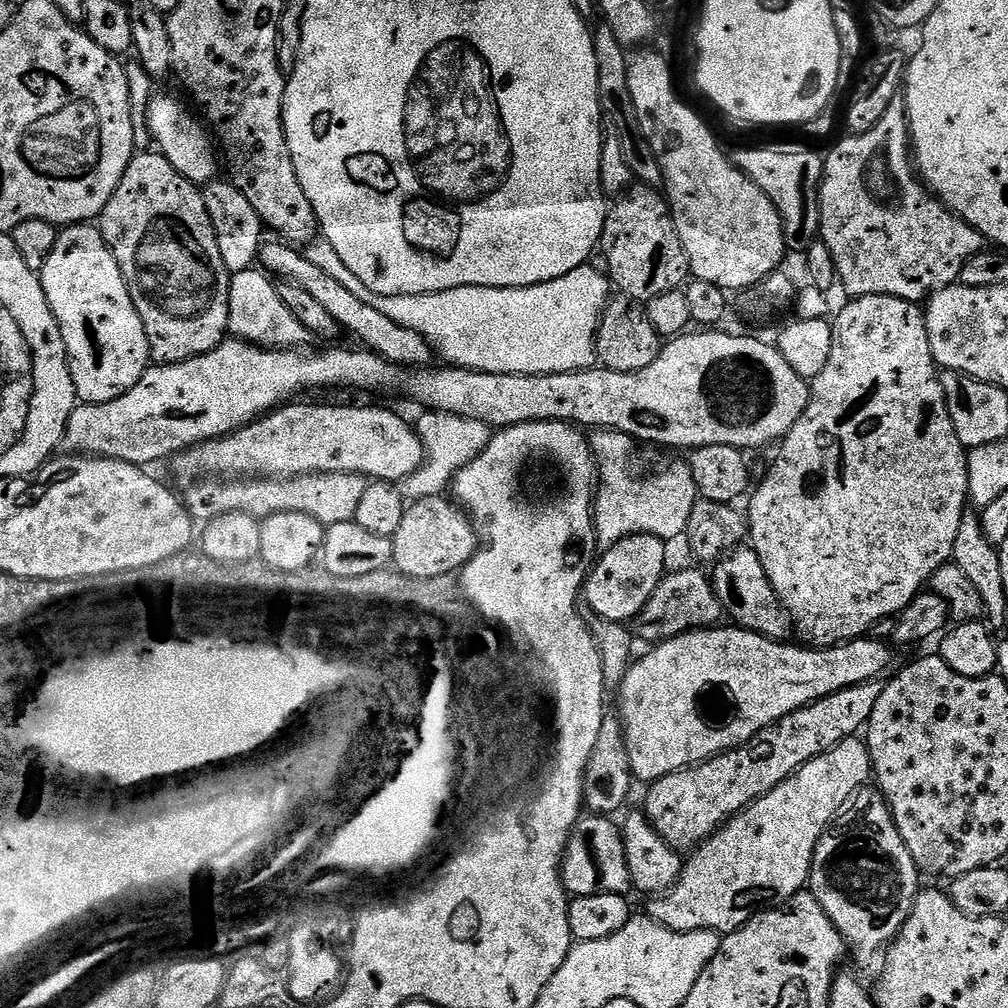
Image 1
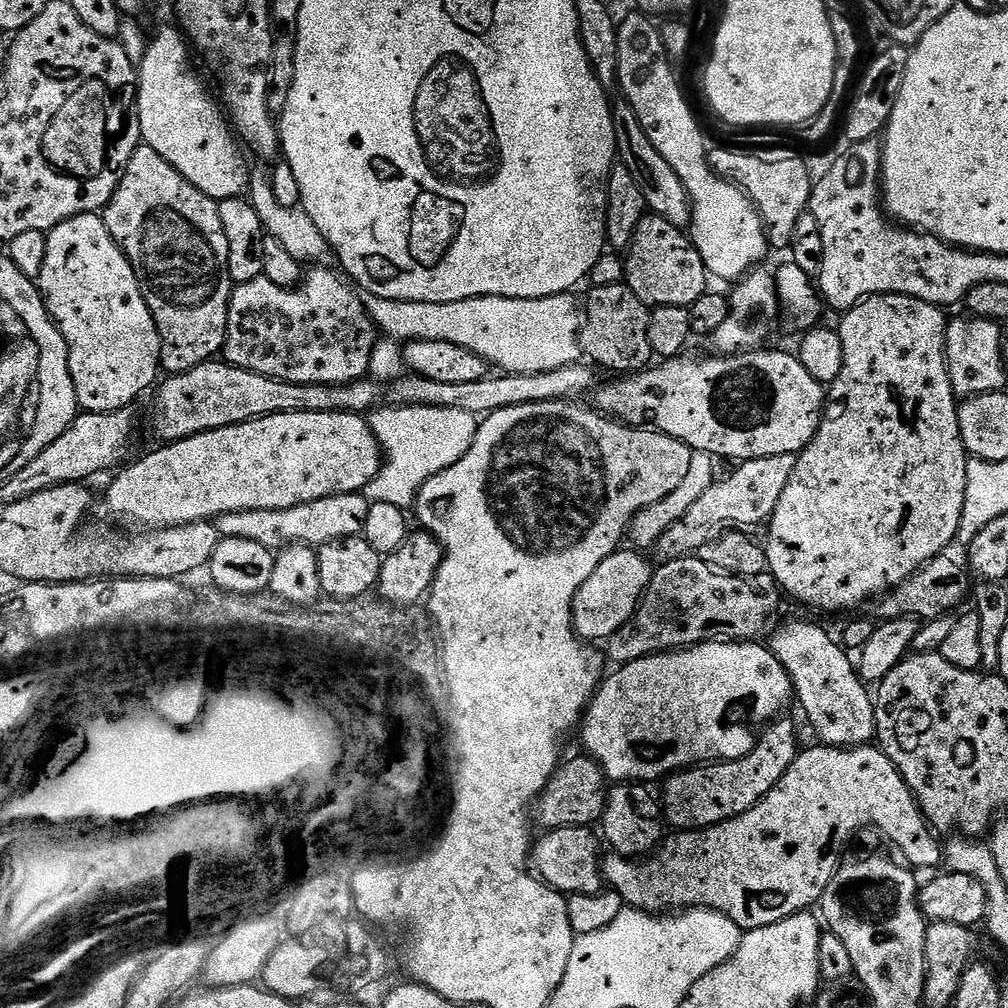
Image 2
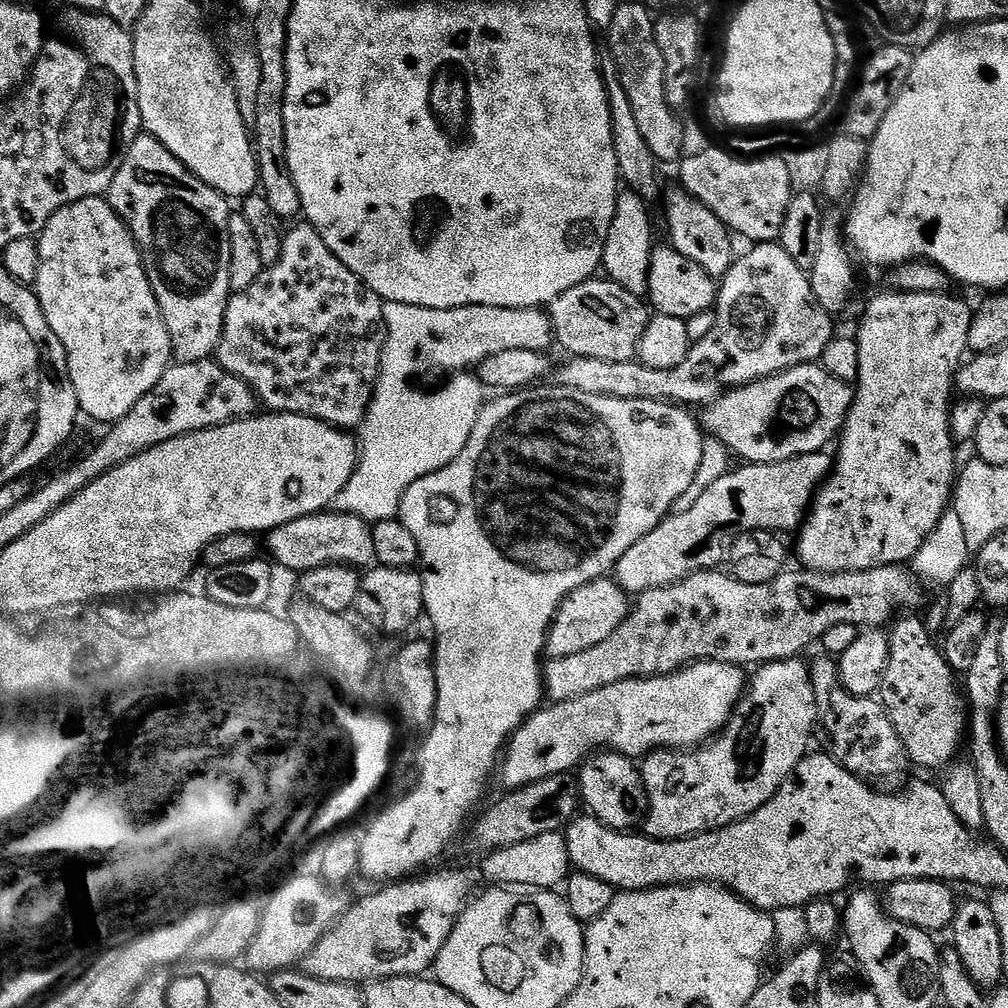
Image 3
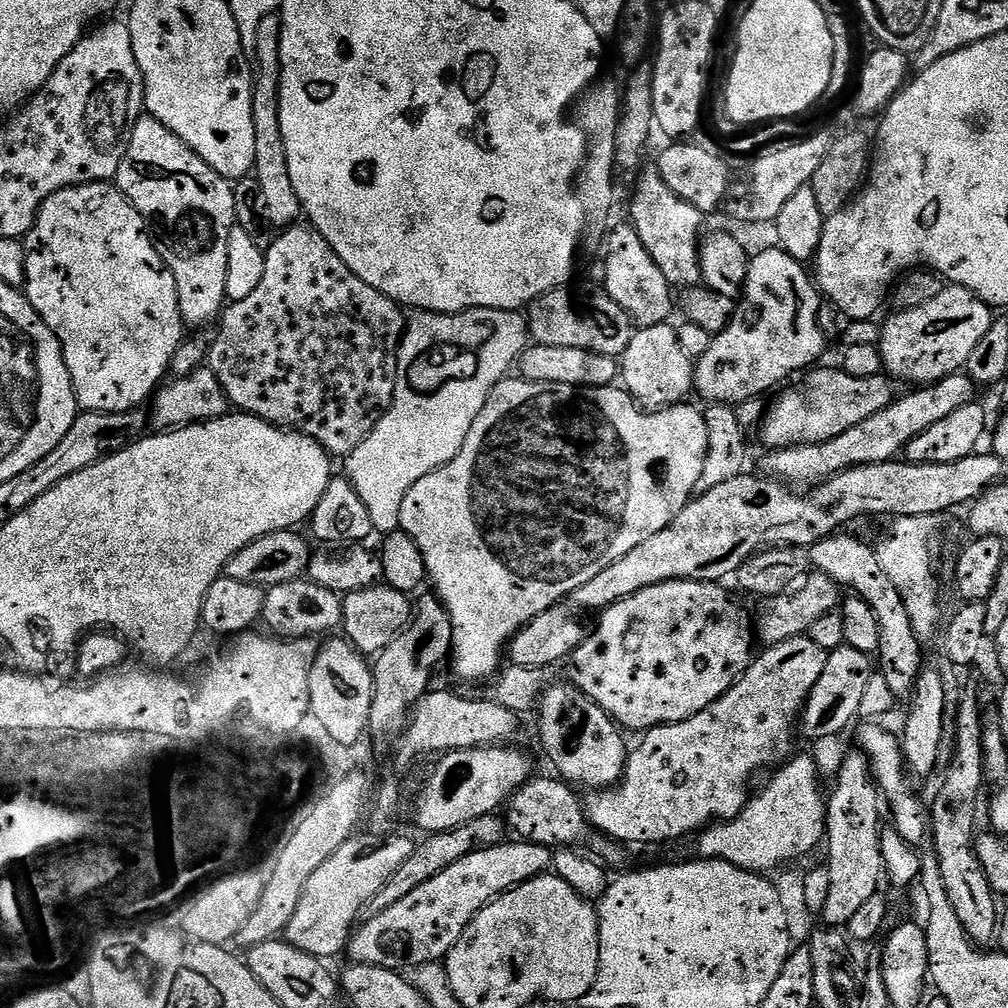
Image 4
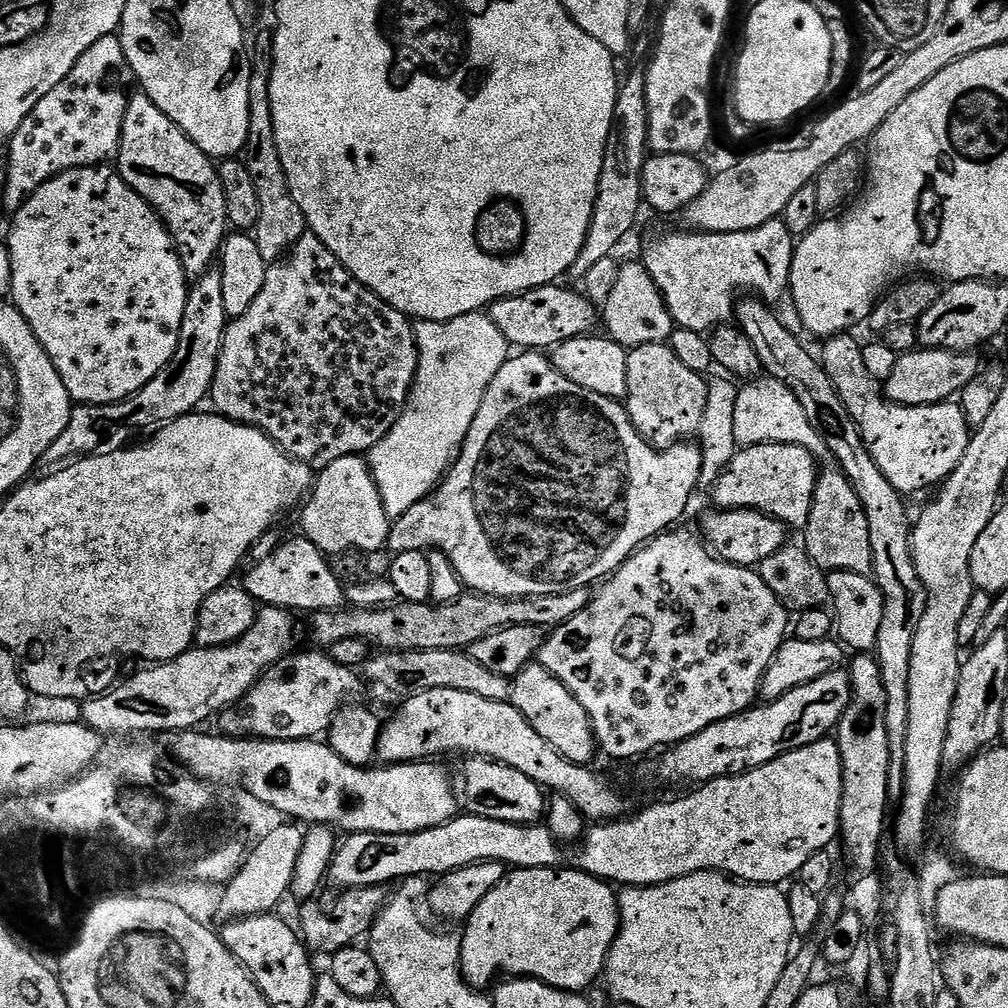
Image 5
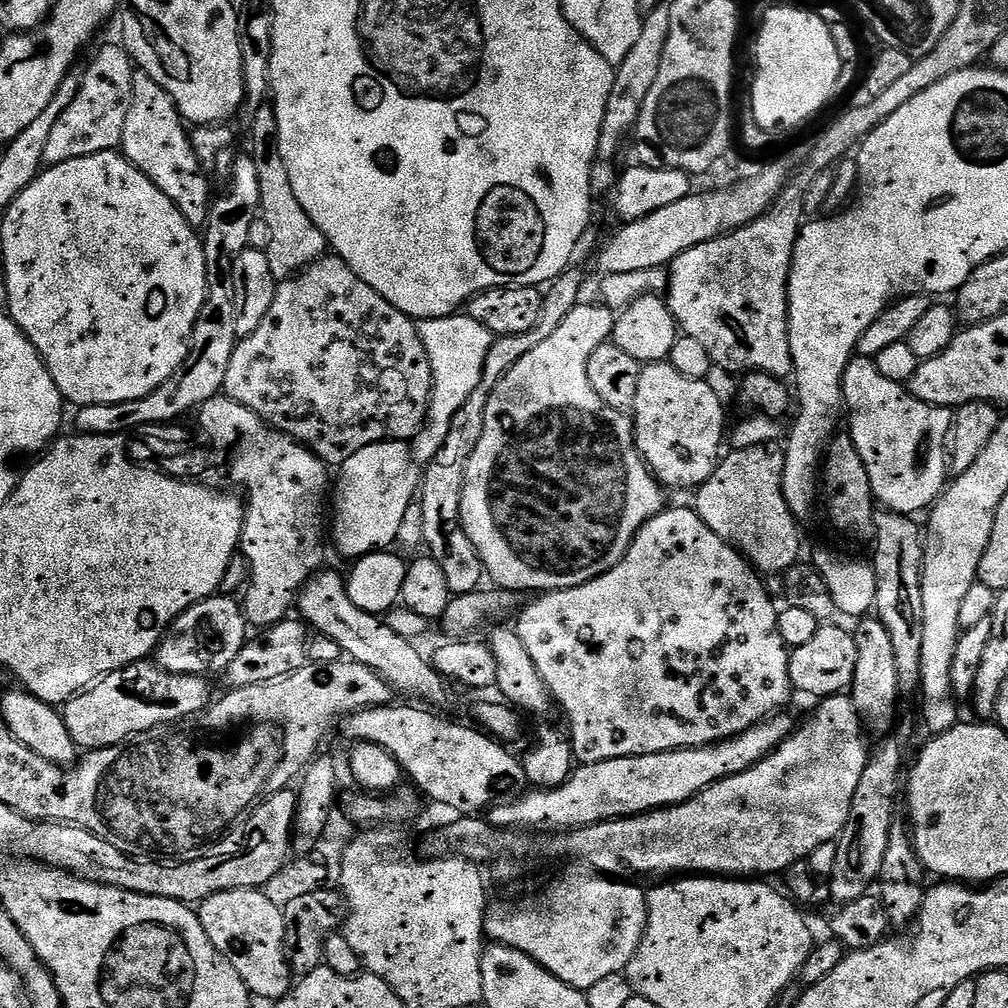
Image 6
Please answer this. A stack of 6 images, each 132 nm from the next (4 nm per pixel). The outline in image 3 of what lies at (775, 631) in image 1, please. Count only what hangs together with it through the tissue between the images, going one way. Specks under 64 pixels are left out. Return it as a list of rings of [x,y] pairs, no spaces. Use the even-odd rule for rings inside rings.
[[[832,658],[811,661],[812,685],[814,686],[814,702],[816,703],[816,723],[819,735],[824,735],[824,744],[827,755],[833,756],[846,770],[855,776],[869,782],[876,780],[896,780],[904,772],[904,767],[909,767],[910,761],[905,752],[894,726],[890,722],[883,703],[879,699],[866,696],[855,696],[845,690],[840,682],[840,669],[837,661]]]

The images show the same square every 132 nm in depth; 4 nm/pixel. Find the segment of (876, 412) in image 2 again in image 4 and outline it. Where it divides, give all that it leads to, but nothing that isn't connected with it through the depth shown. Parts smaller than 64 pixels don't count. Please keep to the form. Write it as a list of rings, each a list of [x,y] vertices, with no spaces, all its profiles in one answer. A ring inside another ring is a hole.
[[[955,286],[941,287],[938,298],[930,298],[930,302],[922,302],[922,306],[905,308],[892,315],[896,316],[883,321],[878,345],[884,363],[883,371],[893,381],[905,380],[912,384],[908,386],[927,386],[947,376],[957,375],[967,365],[970,354],[974,354],[974,346],[982,342],[982,337],[986,330],[990,330],[994,319],[994,312],[989,304],[979,300],[970,290]]]

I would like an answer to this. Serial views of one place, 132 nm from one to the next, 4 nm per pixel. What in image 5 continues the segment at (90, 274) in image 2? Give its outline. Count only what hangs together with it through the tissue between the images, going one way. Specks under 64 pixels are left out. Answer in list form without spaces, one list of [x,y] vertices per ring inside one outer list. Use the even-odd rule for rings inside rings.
[[[97,166],[70,170],[50,178],[50,182],[46,182],[24,201],[24,205],[11,219],[12,233],[6,237],[14,270],[10,299],[22,318],[30,322],[30,330],[34,330],[38,342],[42,342],[46,354],[50,354],[50,362],[54,362],[73,401],[76,404],[116,404],[119,400],[133,396],[135,392],[141,392],[172,361],[172,355],[176,353],[190,287],[190,277],[184,273],[184,267],[176,253],[176,243],[173,242],[167,226],[160,221],[160,215],[121,178],[115,167]]]

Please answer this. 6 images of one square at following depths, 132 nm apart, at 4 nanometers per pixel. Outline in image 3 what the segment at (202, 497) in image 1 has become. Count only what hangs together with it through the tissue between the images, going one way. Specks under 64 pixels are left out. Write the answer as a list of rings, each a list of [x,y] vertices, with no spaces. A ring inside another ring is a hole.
[[[325,510],[294,518],[294,522],[286,522],[273,528],[267,533],[266,540],[269,552],[267,555],[277,565],[280,563],[286,571],[296,572],[295,574],[303,574],[331,564],[344,564],[357,570],[368,570],[376,564],[372,525],[361,516],[349,512]]]

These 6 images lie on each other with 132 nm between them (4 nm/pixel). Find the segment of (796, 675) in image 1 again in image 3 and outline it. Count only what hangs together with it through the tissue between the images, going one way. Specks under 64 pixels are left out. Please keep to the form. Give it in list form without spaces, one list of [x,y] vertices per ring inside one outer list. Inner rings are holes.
[[[716,660],[692,662],[683,670],[674,671],[668,676],[645,676],[614,682],[610,686],[602,686],[602,690],[582,694],[582,698],[574,698],[561,704],[549,703],[533,712],[508,741],[498,764],[498,776],[500,772],[500,780],[505,784],[505,789],[519,790],[527,784],[551,776],[563,776],[579,769],[580,765],[597,750],[611,750],[624,756],[643,758],[649,752],[662,748],[698,748],[708,743],[732,717],[736,703],[746,691],[744,672],[743,667],[719,664]]]

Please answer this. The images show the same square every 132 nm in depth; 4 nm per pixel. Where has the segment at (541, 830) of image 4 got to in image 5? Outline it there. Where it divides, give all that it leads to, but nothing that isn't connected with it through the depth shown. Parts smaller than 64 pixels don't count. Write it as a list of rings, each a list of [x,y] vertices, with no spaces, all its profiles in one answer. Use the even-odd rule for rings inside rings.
[[[468,758],[464,764],[464,792],[462,788],[462,800],[468,803],[467,811],[473,816],[490,818],[498,822],[510,822],[511,824],[534,824],[545,815],[546,792],[540,785],[526,778],[522,770],[514,770],[514,766],[499,764],[497,760],[485,760],[483,758]]]

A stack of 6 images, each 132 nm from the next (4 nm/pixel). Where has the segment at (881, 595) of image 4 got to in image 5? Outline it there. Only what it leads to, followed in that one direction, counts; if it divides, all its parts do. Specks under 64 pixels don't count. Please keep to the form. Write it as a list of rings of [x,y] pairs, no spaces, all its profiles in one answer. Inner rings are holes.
[[[831,466],[816,477],[816,489],[812,495],[812,509],[808,525],[802,530],[802,547],[810,559],[829,572],[853,572],[872,576],[872,547],[870,546],[870,526],[866,522],[866,510],[854,494],[854,486],[839,467]]]

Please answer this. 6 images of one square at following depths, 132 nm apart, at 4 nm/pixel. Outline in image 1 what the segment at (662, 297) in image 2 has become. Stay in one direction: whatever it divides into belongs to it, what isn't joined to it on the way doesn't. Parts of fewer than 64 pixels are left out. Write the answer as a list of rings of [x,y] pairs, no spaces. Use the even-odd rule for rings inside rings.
[[[637,183],[613,204],[616,205],[613,208],[611,205],[604,217],[604,229],[598,248],[601,253],[604,251],[604,260],[608,263],[606,272],[615,291],[629,296],[631,300],[647,302],[658,298],[658,294],[683,289],[690,280],[688,259],[686,250],[682,250],[682,238],[678,238],[678,230],[674,226],[674,218],[672,211],[668,209],[667,199],[655,187]]]

